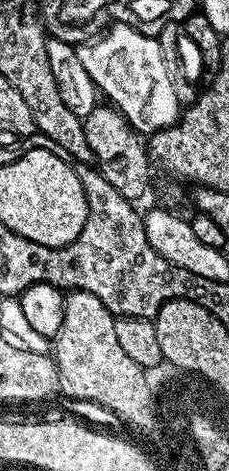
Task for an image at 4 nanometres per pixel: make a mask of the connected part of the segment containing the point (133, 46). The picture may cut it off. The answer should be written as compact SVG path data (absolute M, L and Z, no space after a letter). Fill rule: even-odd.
M114 23L93 40L76 46L76 51L79 55L79 63L83 63L87 75L91 75L91 79L96 83L98 94L114 109L119 110L128 119L129 126L136 129L138 133L152 135L177 123L183 105L177 102L179 94L172 86L172 76L168 74L171 65L157 37L149 37L146 33L140 33L133 25Z

